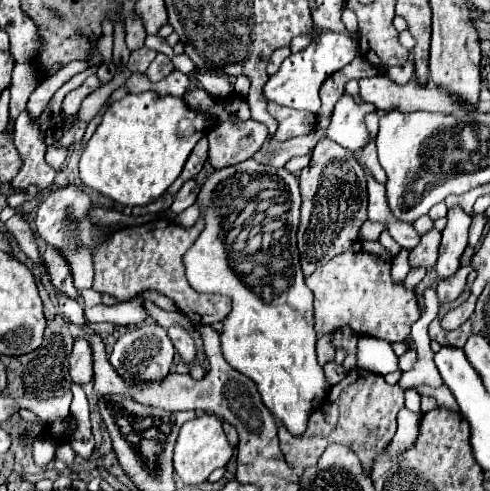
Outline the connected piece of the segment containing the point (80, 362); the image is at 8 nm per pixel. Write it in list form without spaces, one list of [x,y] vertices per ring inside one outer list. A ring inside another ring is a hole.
[[[76,339],[70,355],[70,377],[74,383],[84,385],[92,381],[92,351],[86,339]]]

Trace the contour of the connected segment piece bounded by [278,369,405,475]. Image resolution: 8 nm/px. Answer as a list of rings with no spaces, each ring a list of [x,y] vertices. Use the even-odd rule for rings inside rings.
[[[352,369],[340,383],[336,383],[330,389],[326,403],[310,413],[304,435],[293,436],[286,427],[278,423],[280,448],[286,462],[293,471],[302,475],[306,467],[312,467],[318,461],[318,457],[324,453],[328,445],[340,443],[350,447],[358,455],[364,471],[370,471],[374,459],[386,449],[386,445],[392,441],[396,433],[398,411],[405,407],[404,392],[397,384],[386,383],[382,375],[364,369]],[[334,407],[338,411],[336,419],[334,419]]]

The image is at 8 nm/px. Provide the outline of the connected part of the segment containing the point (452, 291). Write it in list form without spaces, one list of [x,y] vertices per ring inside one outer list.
[[[472,265],[460,267],[454,277],[450,277],[448,281],[440,281],[440,283],[438,283],[436,295],[438,295],[438,303],[440,303],[440,305],[452,303],[452,301],[456,301],[456,299],[464,293],[464,289],[466,289],[466,277],[468,277],[468,273],[470,273],[472,269],[474,269]]]

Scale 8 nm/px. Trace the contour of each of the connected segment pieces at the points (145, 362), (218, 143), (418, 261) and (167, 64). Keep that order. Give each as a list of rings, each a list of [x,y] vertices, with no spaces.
[[[140,325],[136,329],[126,331],[114,345],[112,363],[118,369],[128,369],[130,381],[152,381],[168,375],[174,359],[174,345],[168,337],[168,331],[160,325]]]
[[[254,119],[248,121],[224,121],[208,131],[210,151],[208,159],[214,169],[234,165],[254,157],[254,153],[268,139],[268,129],[264,123]]]
[[[436,229],[422,235],[420,245],[410,251],[410,257],[408,257],[410,267],[412,269],[416,269],[416,267],[432,269],[436,265],[436,257],[438,257],[438,245],[440,245],[440,233]]]
[[[158,53],[156,59],[150,63],[146,75],[148,75],[150,81],[160,81],[160,79],[164,79],[166,75],[170,75],[172,71],[174,71],[174,65],[172,65],[170,57],[166,57],[164,53]]]

